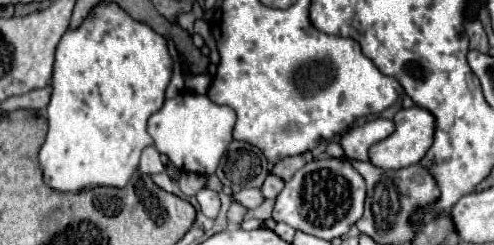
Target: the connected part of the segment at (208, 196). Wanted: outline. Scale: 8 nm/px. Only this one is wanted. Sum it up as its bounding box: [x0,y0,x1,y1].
[197,188,221,218]

